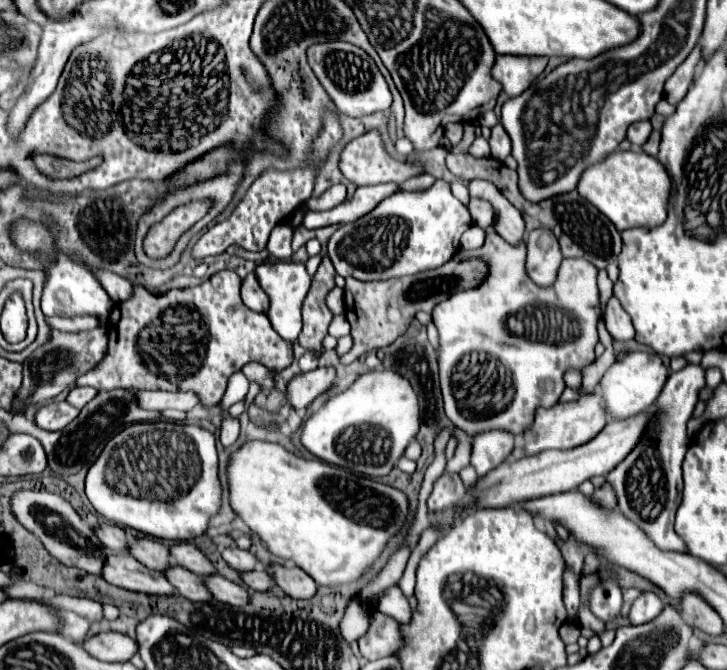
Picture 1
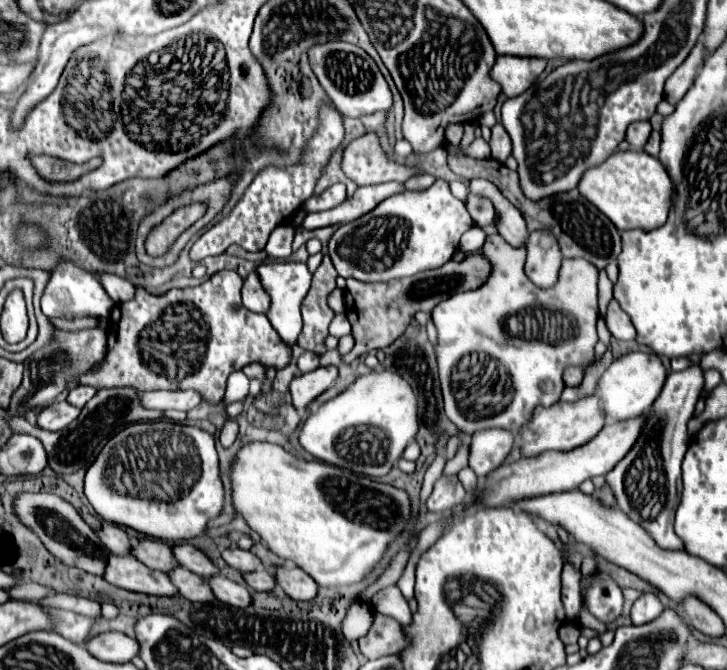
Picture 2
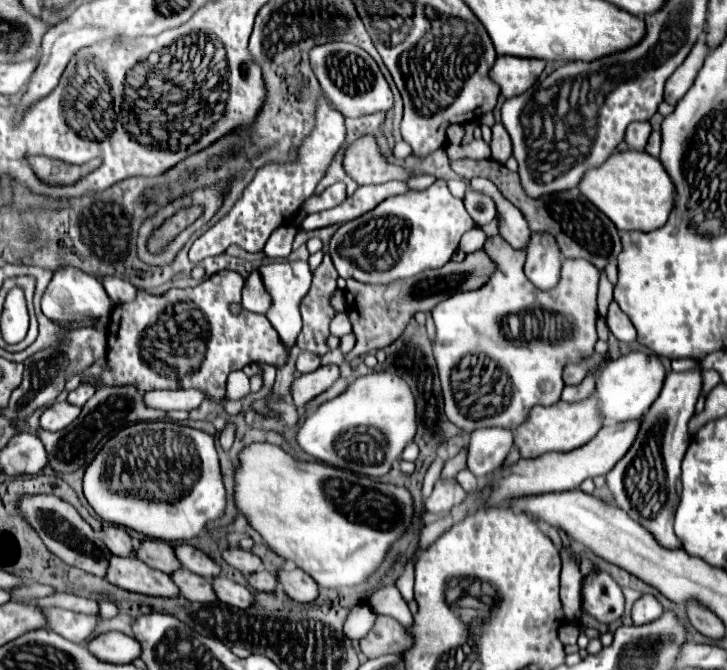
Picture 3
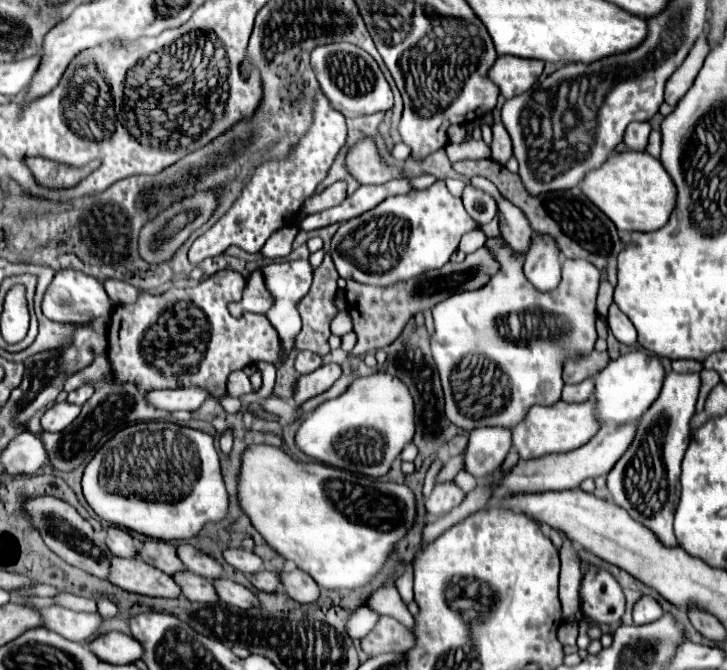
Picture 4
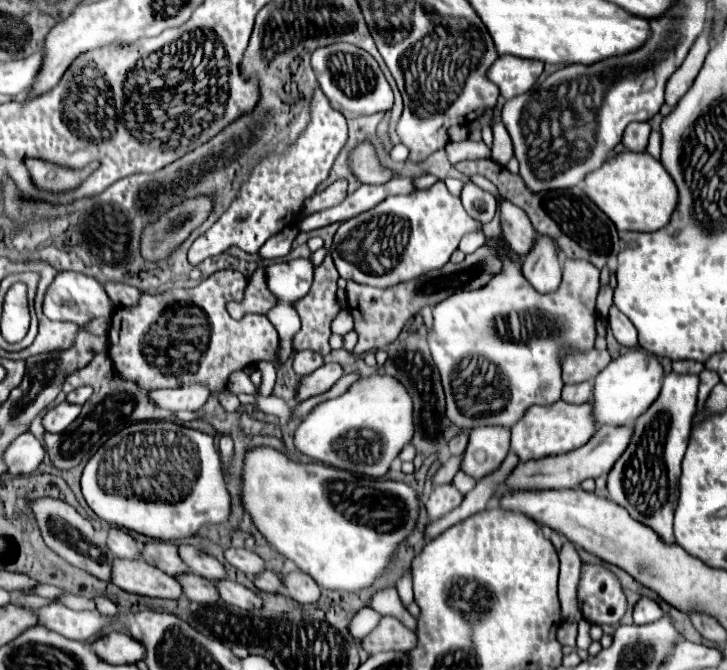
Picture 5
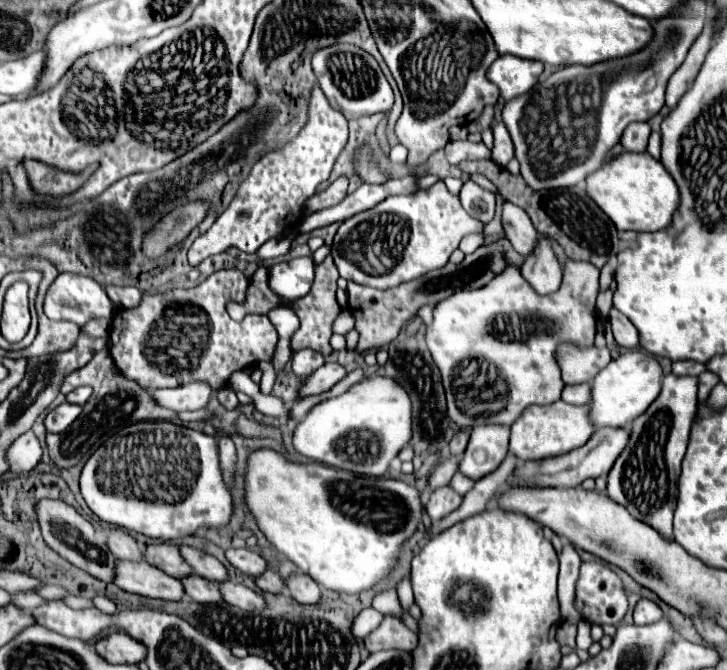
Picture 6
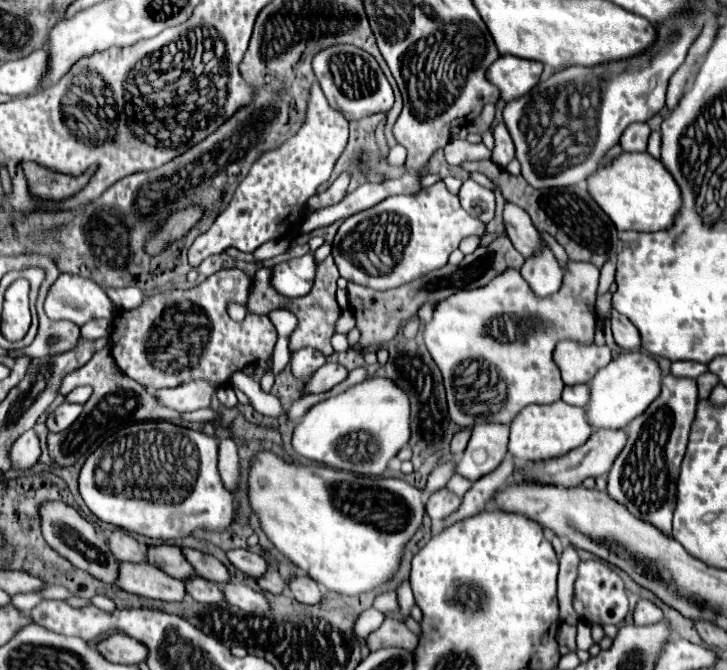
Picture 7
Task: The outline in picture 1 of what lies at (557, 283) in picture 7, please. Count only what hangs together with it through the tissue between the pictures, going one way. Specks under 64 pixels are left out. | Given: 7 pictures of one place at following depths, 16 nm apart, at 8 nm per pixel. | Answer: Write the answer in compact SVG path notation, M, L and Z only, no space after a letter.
M532 230L526 240L528 260L526 274L530 280L542 288L548 288L556 282L556 274L562 262L562 252L558 248L556 236L548 230Z

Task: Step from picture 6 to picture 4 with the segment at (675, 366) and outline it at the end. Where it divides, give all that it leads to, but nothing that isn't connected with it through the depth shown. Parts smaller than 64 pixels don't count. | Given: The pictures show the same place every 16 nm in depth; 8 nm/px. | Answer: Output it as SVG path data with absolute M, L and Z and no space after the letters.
M676 360L672 362L674 372L702 372L702 364L696 360Z

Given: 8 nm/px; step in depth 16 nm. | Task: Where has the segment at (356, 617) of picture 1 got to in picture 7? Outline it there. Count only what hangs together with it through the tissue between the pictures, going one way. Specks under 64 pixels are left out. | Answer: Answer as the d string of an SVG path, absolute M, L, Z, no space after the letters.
M370 608L360 614L360 618L356 622L356 632L360 638L366 638L370 632L374 632L378 626L382 626L382 622L384 622L384 614L378 612L376 608Z

